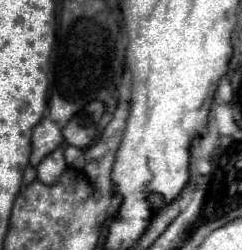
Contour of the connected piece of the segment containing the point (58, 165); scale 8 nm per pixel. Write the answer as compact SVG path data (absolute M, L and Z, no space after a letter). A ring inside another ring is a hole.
M55 149L51 155L47 155L39 163L39 167L37 167L37 179L41 183L53 185L59 179L59 175L65 171L65 167L67 167L67 163L63 159L63 151L61 149Z

